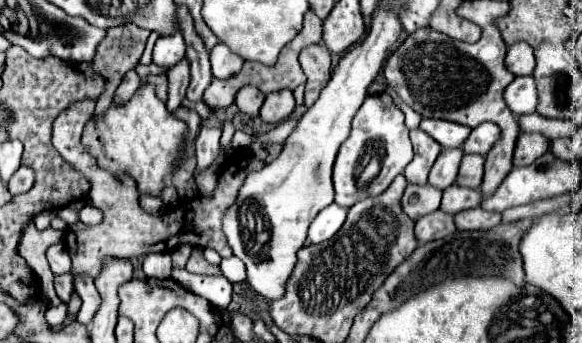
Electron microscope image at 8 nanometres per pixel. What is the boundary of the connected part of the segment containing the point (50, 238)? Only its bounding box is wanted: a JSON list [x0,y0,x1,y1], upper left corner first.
[19,222,63,306]

